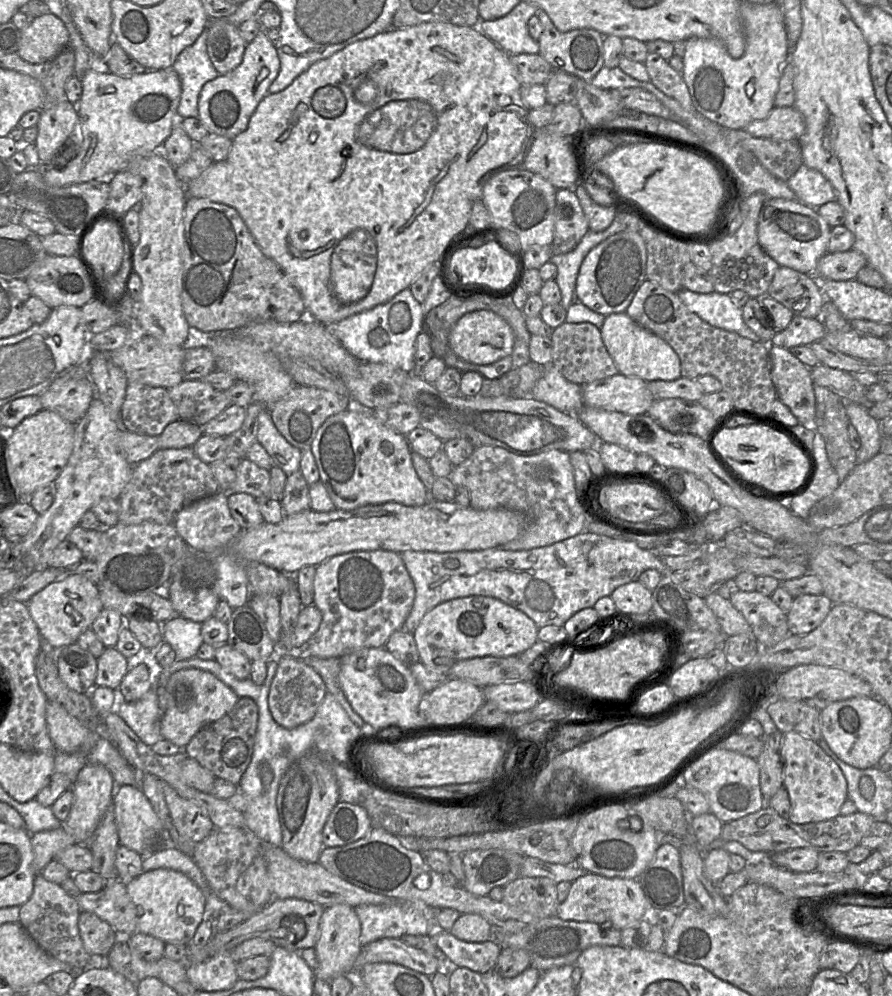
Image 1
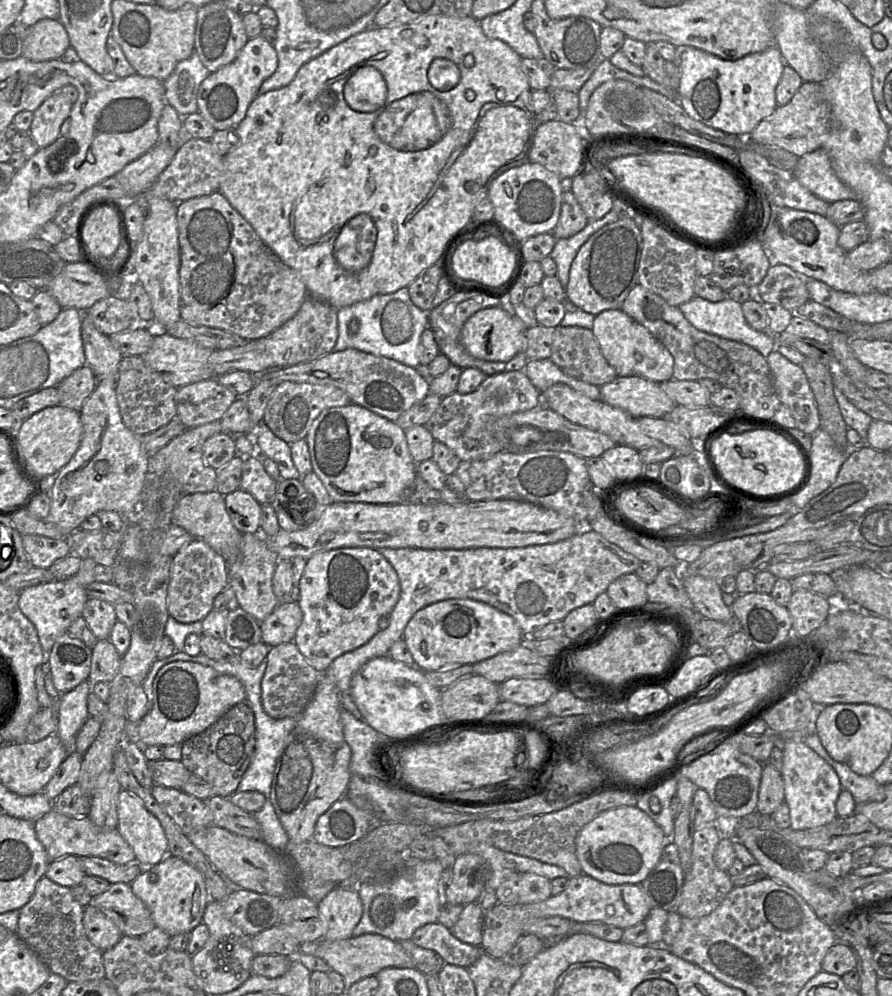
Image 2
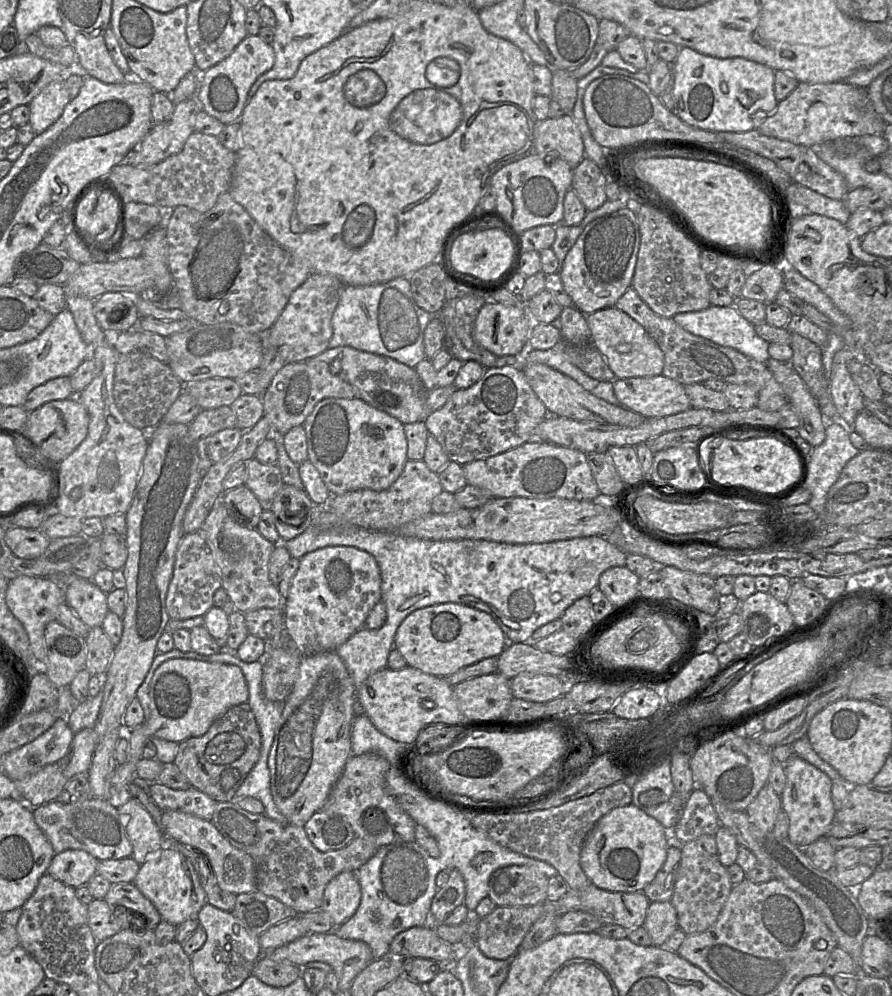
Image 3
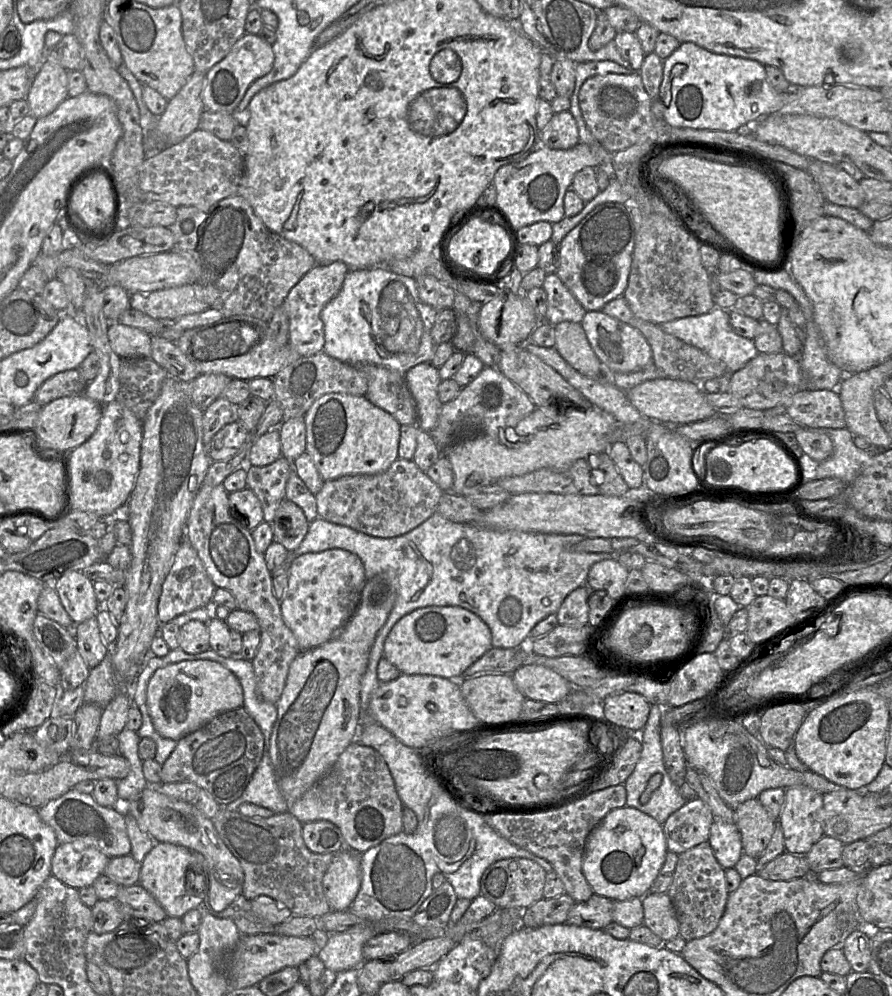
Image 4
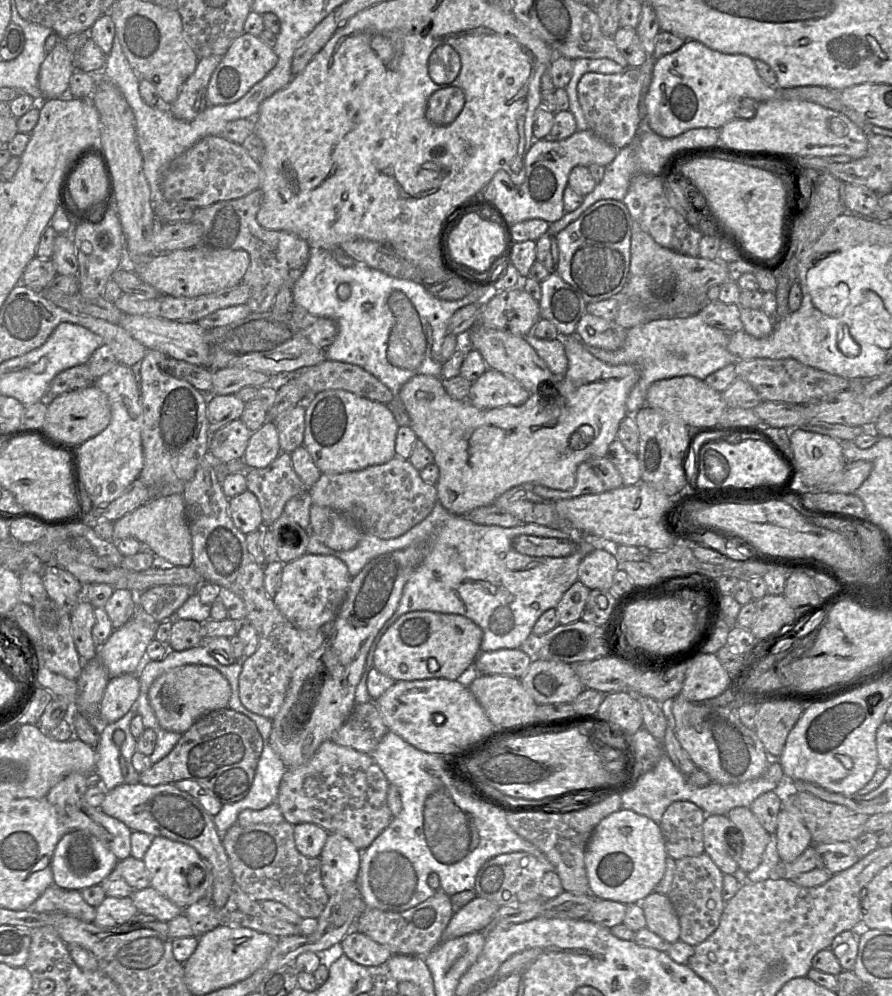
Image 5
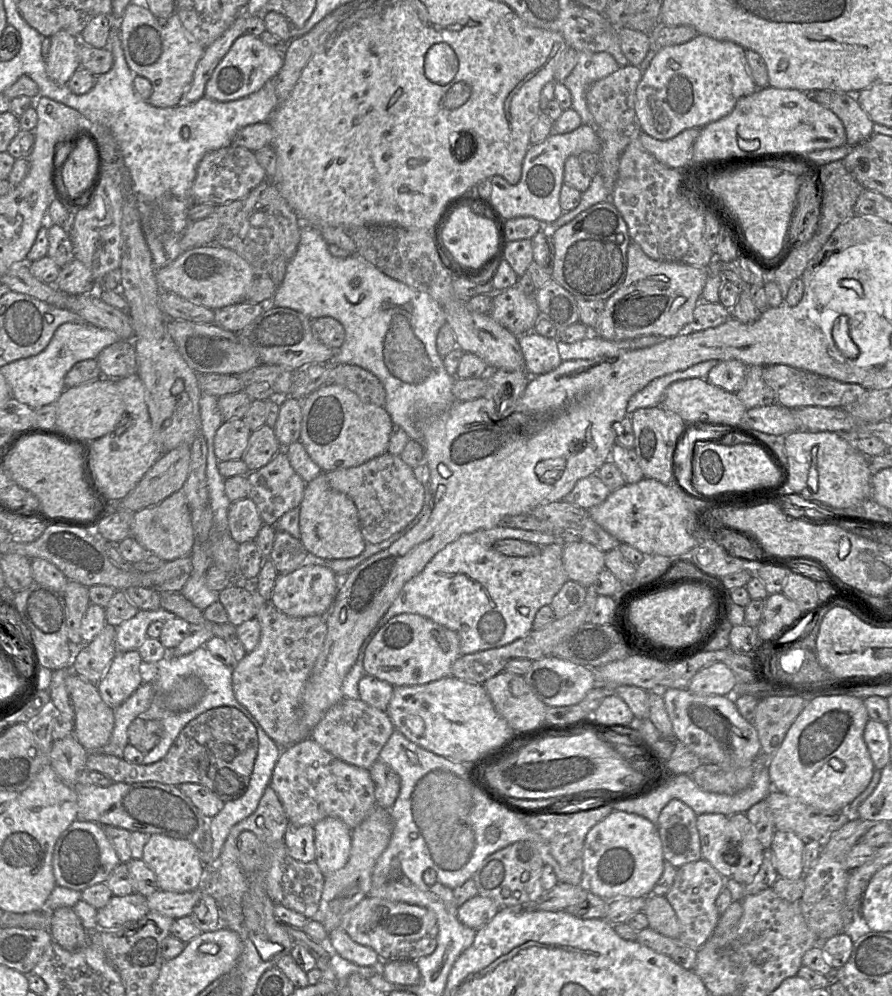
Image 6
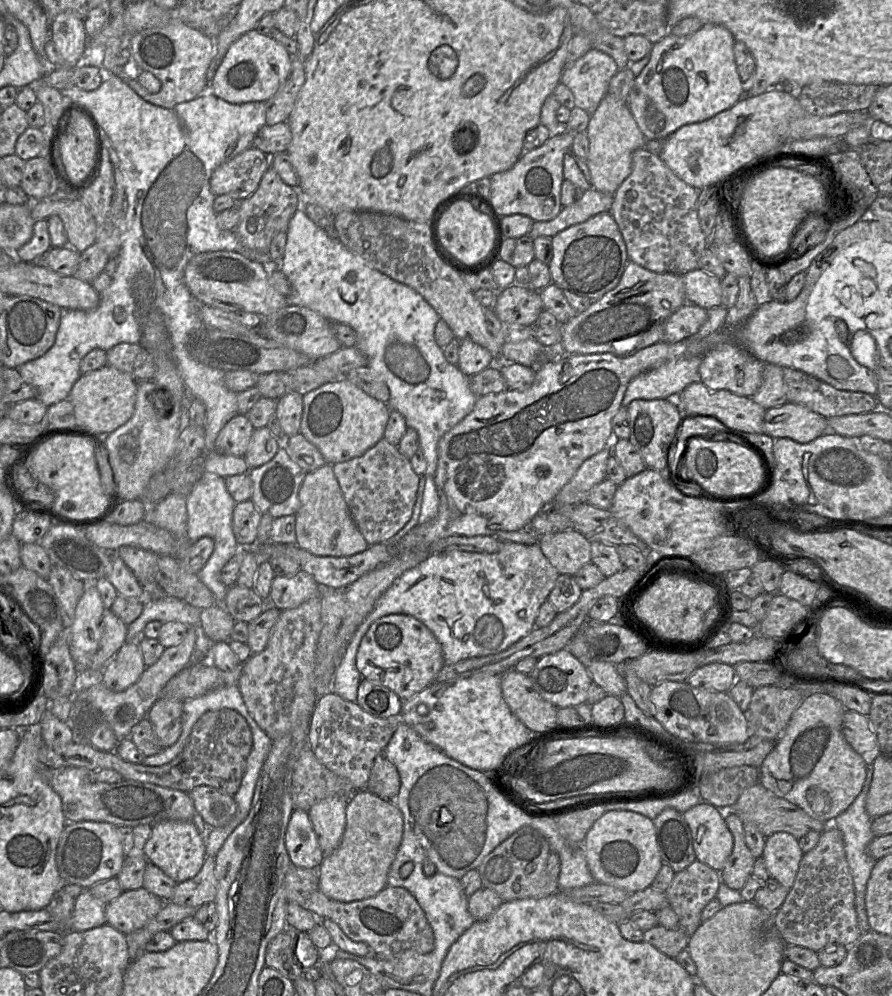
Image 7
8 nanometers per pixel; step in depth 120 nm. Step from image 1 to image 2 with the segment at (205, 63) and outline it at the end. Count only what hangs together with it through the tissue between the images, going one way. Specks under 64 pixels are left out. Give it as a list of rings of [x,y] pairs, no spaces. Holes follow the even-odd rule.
[[[194,51],[189,58],[178,62],[173,72],[163,81],[166,103],[180,116],[197,112],[197,92],[209,74],[210,71]]]

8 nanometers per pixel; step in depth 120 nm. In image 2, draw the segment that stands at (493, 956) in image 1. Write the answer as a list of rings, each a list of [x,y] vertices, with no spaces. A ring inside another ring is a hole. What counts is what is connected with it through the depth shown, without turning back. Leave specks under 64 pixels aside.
[[[440,923],[426,924],[418,928],[411,941],[421,948],[438,953],[445,963],[463,968],[471,966],[483,952],[481,946],[458,940]]]

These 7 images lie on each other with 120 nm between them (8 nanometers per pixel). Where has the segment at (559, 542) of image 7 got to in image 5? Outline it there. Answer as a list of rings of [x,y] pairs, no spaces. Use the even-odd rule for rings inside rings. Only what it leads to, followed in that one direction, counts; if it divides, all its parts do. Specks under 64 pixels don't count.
[[[594,549],[578,567],[578,580],[590,590],[609,591],[614,574],[620,569],[620,560],[613,549]]]

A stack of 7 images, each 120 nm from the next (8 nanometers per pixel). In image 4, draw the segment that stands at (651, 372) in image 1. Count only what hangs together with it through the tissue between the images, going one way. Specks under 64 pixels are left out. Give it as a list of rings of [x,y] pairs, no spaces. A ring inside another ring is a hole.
[[[601,310],[587,311],[580,323],[604,369],[610,372],[630,373],[640,371],[653,363],[650,344],[633,326],[607,315]]]

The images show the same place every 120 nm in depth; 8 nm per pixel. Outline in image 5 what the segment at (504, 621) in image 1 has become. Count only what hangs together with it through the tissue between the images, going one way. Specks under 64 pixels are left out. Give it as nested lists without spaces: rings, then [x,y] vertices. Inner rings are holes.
[[[409,612],[398,618],[380,639],[374,653],[373,667],[395,681],[457,680],[481,652],[482,637],[482,629],[462,615]]]

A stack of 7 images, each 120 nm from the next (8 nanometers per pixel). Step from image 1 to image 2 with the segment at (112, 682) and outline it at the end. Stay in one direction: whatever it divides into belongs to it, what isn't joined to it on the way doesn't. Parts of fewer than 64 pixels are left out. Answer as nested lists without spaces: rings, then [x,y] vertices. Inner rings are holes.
[[[100,639],[92,648],[89,682],[110,683],[119,671],[121,655],[109,639]]]

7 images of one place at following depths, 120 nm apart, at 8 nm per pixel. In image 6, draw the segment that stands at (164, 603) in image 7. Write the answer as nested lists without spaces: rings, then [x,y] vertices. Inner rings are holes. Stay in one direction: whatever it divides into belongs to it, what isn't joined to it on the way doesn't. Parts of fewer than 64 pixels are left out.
[[[162,608],[154,611],[139,610],[133,618],[116,627],[117,653],[138,651],[148,638],[147,630],[153,622],[166,622],[175,617],[174,613]]]

